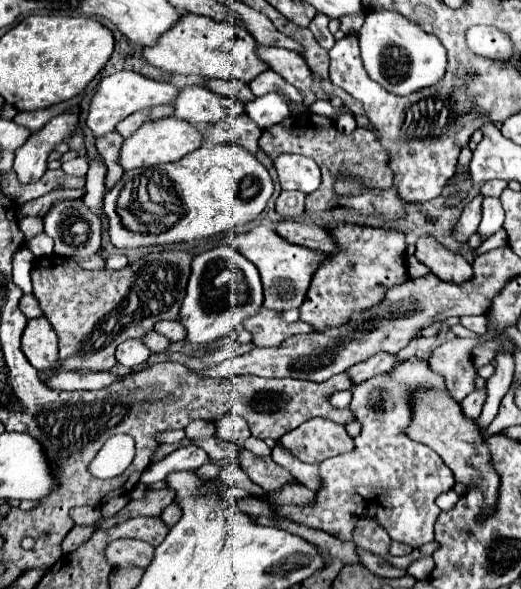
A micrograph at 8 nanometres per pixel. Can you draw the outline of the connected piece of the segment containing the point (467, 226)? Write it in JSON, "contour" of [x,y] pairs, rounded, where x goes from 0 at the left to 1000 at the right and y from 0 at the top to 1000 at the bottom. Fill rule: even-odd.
{"contour":[[[919,328],[916,334],[908,334],[908,338],[893,348],[889,365],[885,365],[885,372],[881,372],[877,385],[873,385],[877,406],[881,406],[885,413],[893,413],[893,409],[900,406],[900,399],[916,392],[919,375],[923,375],[923,345],[927,345],[927,331]]]}

